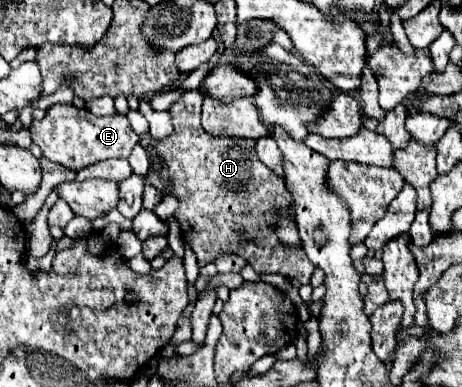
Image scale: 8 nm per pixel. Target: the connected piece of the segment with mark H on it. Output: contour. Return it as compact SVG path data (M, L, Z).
M188 90L170 106L172 126L174 132L162 140L154 140L148 132L140 136L140 144L146 154L156 150L160 158L160 168L148 172L148 182L166 194L166 182L170 182L170 194L180 200L176 208L176 220L180 224L182 240L194 250L198 256L198 264L206 266L214 262L220 254L236 254L242 256L256 272L276 272L282 276L296 278L300 284L310 284L314 264L308 260L300 246L282 244L272 230L278 216L294 216L294 200L286 188L284 178L274 174L268 166L264 166L256 156L256 140L232 140L232 138L214 138L200 126L200 110L202 110L202 96L198 90Z

